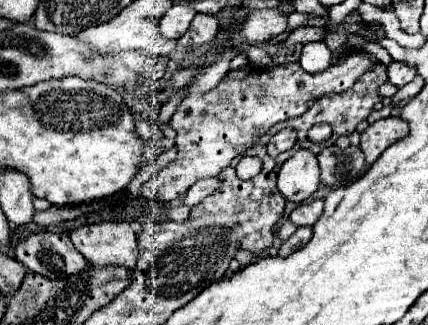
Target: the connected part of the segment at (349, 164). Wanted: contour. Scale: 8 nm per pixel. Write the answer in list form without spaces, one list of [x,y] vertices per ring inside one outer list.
[[[328,146],[318,154],[322,184],[326,186],[348,186],[364,174],[364,154],[360,146],[350,146],[340,150],[338,146]]]

